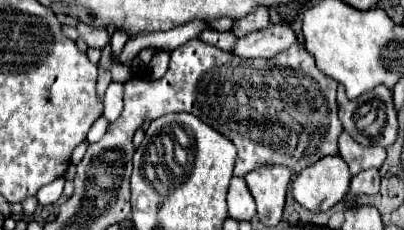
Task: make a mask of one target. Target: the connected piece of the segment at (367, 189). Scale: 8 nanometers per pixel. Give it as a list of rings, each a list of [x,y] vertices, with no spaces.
[[[365,169],[351,179],[349,191],[353,195],[375,195],[379,191],[379,169]]]

